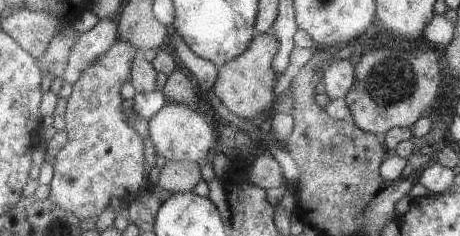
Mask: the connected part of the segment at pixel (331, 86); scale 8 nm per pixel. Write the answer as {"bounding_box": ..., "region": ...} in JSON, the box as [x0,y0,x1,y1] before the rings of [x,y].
{"bounding_box":[323,59,357,99],"region":[[[348,59],[337,60],[323,74],[323,82],[326,87],[326,95],[333,99],[347,99],[347,96],[355,87],[357,76],[356,66],[353,66]]]}

